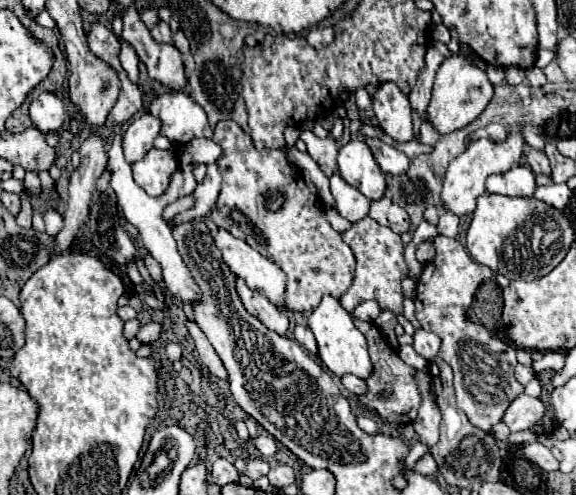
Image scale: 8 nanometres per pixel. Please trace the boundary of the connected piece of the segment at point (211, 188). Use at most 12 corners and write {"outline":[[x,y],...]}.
{"outline":[[217,163],[207,165],[207,175],[193,191],[193,209],[177,215],[173,223],[191,221],[211,211],[221,189]]}

